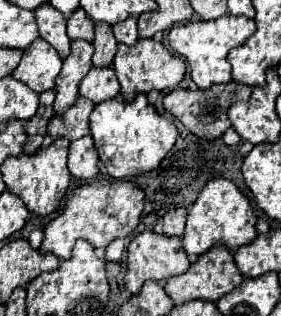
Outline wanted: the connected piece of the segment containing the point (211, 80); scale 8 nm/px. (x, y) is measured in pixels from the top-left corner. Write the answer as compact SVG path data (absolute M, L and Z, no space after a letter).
M222 16L218 20L210 20L210 22L188 22L188 24L180 24L174 26L168 34L170 38L170 46L172 50L184 58L190 66L190 76L196 82L198 88L206 90L212 84L226 84L232 80L230 74L230 64L226 60L228 52L234 46L242 46L246 42L248 36L252 36L256 30L254 20L250 18L242 18L242 16Z

